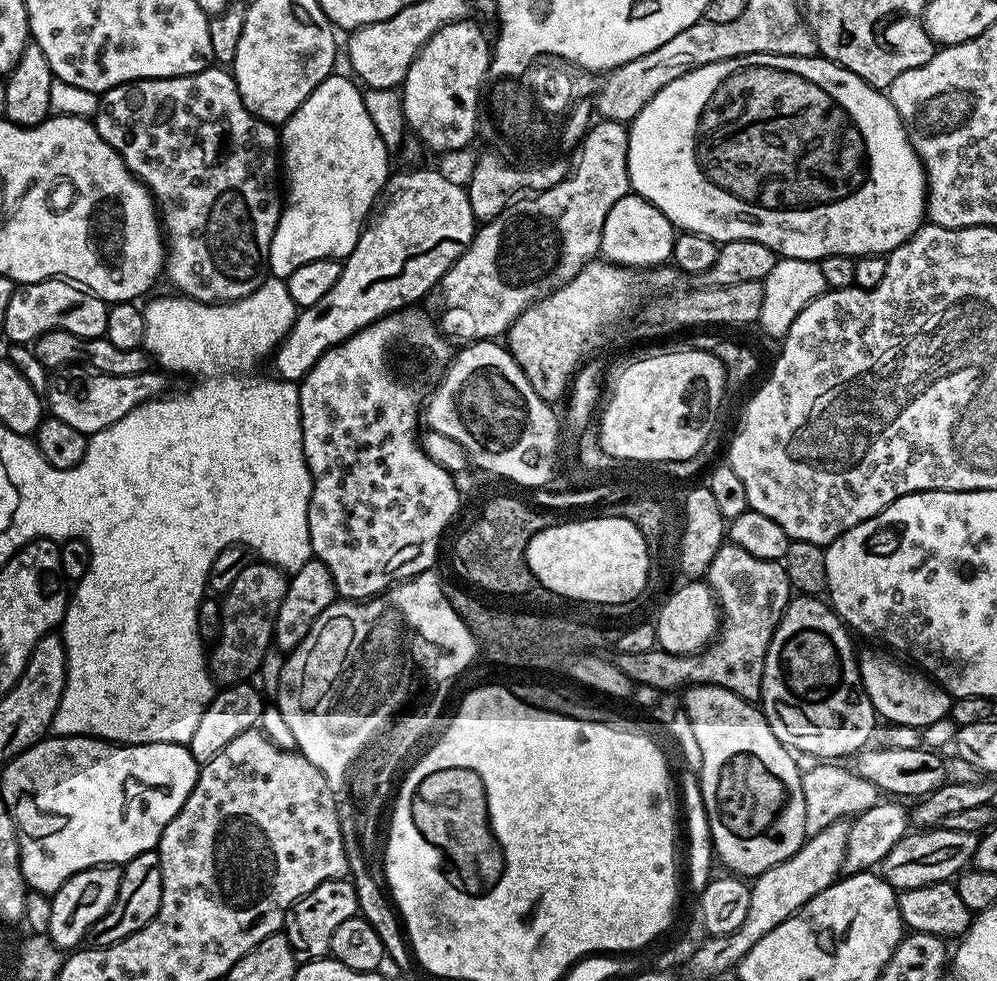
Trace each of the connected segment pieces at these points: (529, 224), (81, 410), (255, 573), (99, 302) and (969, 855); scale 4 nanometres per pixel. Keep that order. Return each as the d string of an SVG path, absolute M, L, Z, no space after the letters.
M600 118L597 121L597 124L583 137L582 143L579 145L579 147L581 146L580 161L577 162L576 168L574 164L574 167L568 173L568 177L562 182L558 182L558 186L550 186L550 190L528 194L523 198L513 200L511 204L506 206L506 210L502 210L502 214L498 214L498 218L481 223L476 229L475 238L462 254L462 258L458 258L458 262L454 262L454 266L450 266L450 270L440 279L438 293L440 292L441 312L440 320L438 316L438 328L445 337L453 338L452 336L457 336L460 342L475 342L503 337L509 326L533 302L540 300L543 296L549 296L551 292L558 290L563 284L569 284L583 270L585 264L599 253L602 226L606 222L606 214L610 214L610 206L614 206L614 202L618 202L618 198L629 195L630 185L628 183L628 128L613 120Z
M60 370L48 381L46 404L51 415L74 426L74 430L85 434L101 432L106 426L118 422L118 418L126 418L132 408L165 395L167 378L160 370L149 370L133 376L111 376L88 370Z
M253 562L223 593L220 633L206 656L208 671L217 685L243 684L259 673L260 663L274 644L274 625L282 606L282 598L286 598L288 581L289 577L281 568Z
M43 280L33 284L21 284L6 306L6 322L2 332L12 344L31 345L39 336L54 330L78 334L78 338L99 340L106 330L109 305L86 288L73 284L71 280Z
M943 826L927 830L912 830L886 854L884 860L878 865L878 872L891 888L897 890L943 884L959 876L972 864L979 841L980 836L975 832L950 830Z

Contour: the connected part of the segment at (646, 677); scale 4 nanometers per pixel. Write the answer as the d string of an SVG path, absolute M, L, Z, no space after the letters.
M724 542L714 554L713 561L710 562L706 573L706 583L712 589L722 617L718 635L707 648L693 652L690 656L675 656L669 652L661 652L659 647L651 648L650 651L642 654L617 651L614 663L618 670L632 681L633 685L655 688L660 694L672 692L675 688L684 690L697 684L713 684L738 694L746 701L759 701L766 650L770 646L770 638L774 638L774 630L780 625L780 620L794 596L794 587L788 580L787 570L781 561L754 558L754 554L742 550L742 546Z

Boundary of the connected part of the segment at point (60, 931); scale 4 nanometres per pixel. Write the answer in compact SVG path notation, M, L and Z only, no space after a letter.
M99 864L74 874L56 892L51 893L46 933L61 950L76 950L88 940L88 931L114 906L118 898L123 871L114 864Z

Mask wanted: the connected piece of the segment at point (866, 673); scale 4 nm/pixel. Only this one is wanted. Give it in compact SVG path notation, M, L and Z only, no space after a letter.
M868 648L865 652L861 651L858 656L860 681L877 717L884 719L885 716L889 720L887 723L897 728L917 730L930 726L930 722L945 719L946 693L944 689L923 671L913 670L907 663L899 664L898 661L891 660L887 656L889 655L887 651L884 652L875 652L874 649Z

